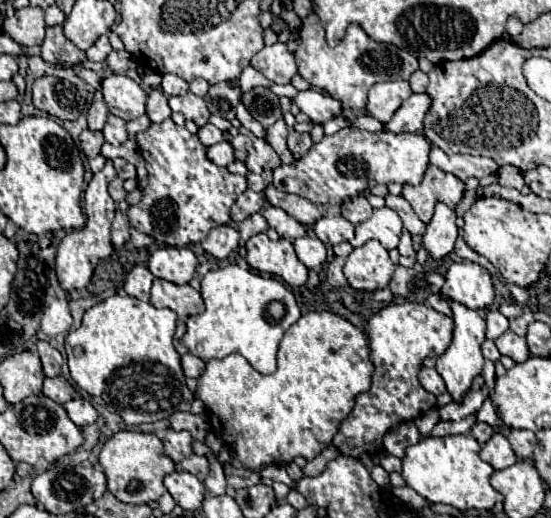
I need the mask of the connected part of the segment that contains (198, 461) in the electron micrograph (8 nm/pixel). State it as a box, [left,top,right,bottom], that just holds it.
[176,454,210,480]

